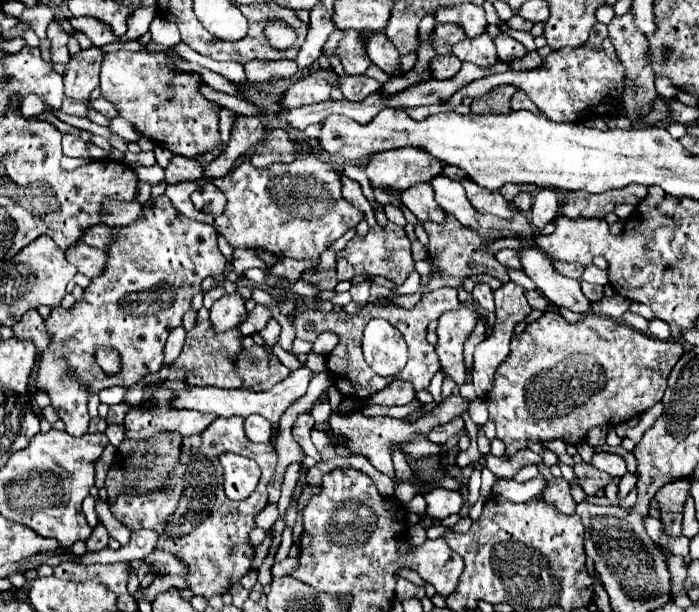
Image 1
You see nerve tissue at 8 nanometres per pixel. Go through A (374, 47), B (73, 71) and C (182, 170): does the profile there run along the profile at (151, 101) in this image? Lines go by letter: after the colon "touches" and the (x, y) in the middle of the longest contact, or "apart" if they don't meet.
A: apart
B: touches (100, 70)
C: touches (183, 155)

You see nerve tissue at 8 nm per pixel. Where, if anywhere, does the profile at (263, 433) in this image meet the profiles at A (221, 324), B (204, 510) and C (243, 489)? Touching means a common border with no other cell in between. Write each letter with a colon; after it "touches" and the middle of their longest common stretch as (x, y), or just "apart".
A: apart
B: touches (248, 438)
C: apart

